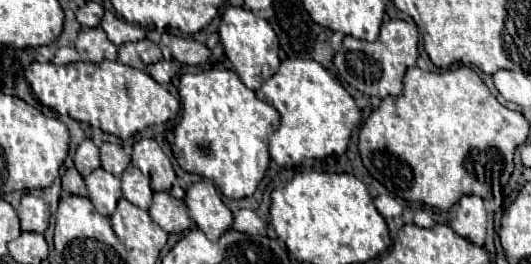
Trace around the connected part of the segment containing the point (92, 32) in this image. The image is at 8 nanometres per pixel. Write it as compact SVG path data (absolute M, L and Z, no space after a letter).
M83 28L77 36L75 48L83 62L101 62L101 60L117 60L117 46L111 44L103 32L103 28Z

